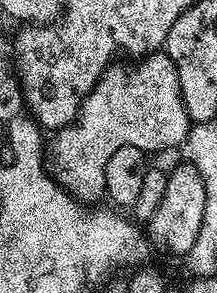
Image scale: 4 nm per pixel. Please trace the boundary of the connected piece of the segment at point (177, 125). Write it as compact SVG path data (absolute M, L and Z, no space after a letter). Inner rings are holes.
M153 53L143 56L127 71L124 67L109 66L108 70L94 85L94 89L84 98L80 112L72 123L59 128L50 139L50 171L57 183L65 187L75 199L85 205L96 205L105 198L106 161L114 157L114 152L122 145L134 145L146 153L168 151L190 135L190 120L184 108L184 98L180 92L178 73L172 58L167 53Z

